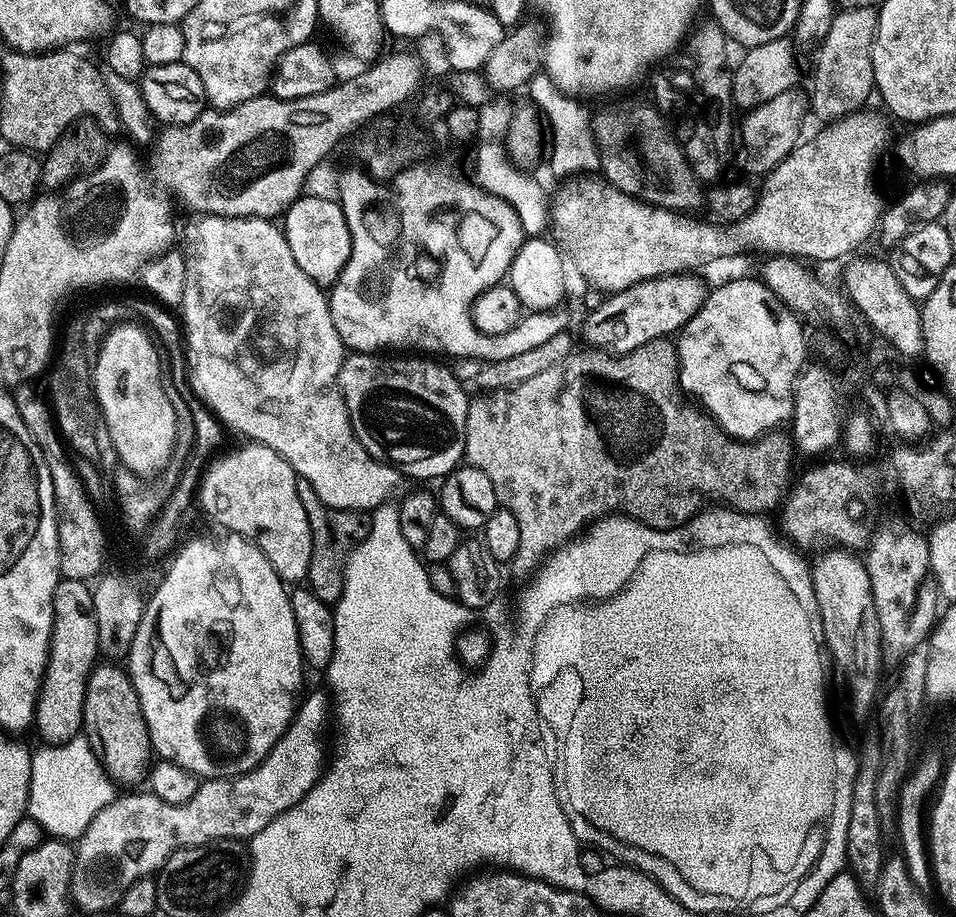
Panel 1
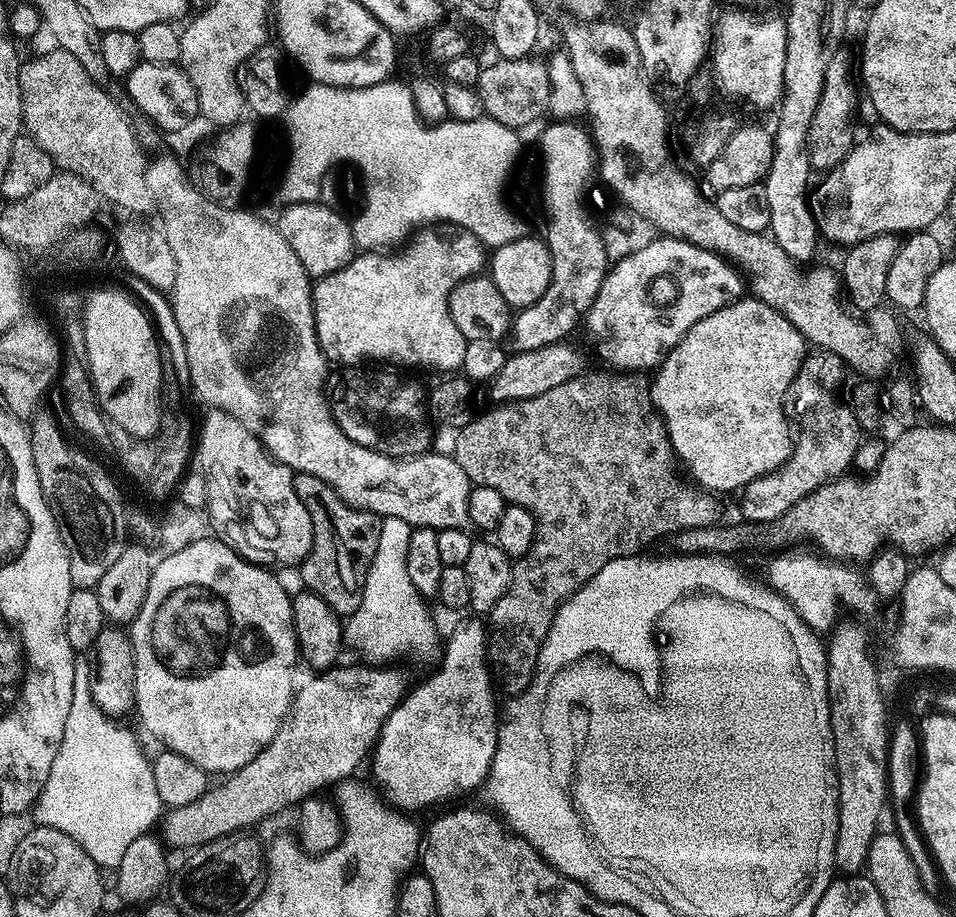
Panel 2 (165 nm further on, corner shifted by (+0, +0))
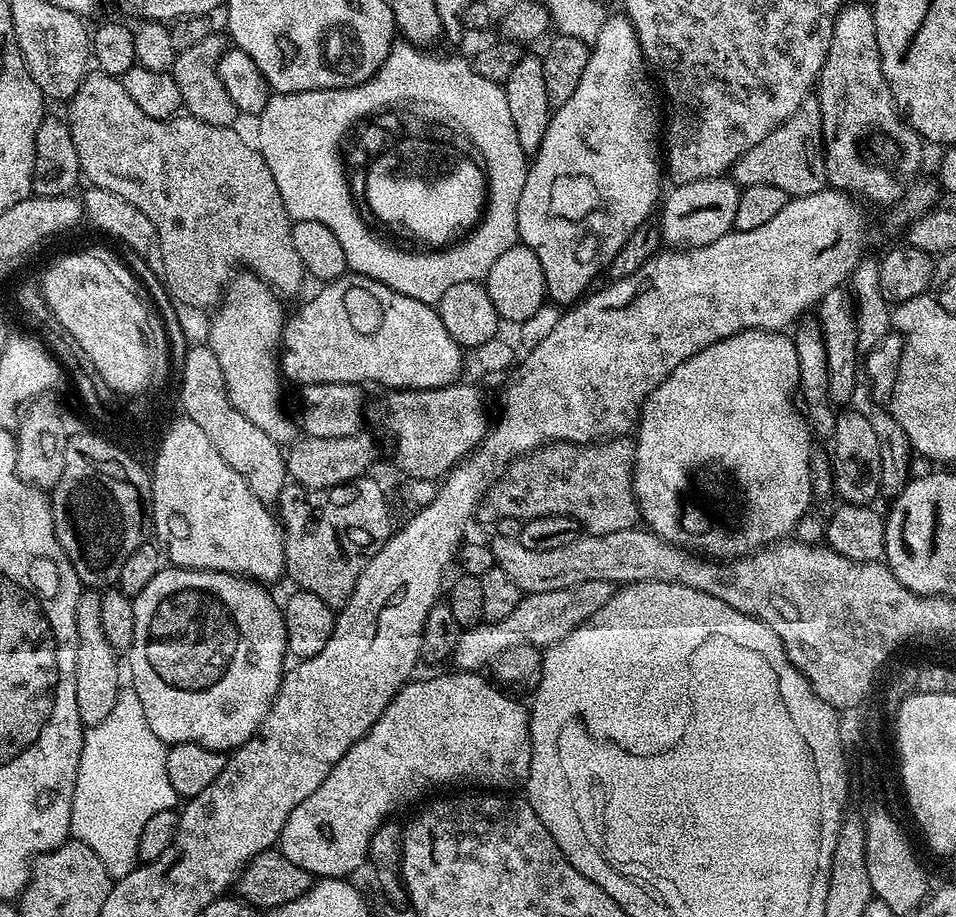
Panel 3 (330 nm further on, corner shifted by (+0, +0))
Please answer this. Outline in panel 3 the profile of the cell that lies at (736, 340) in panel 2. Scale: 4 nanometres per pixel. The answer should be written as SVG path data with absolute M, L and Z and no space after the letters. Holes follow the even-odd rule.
M746 330L730 338L722 338L722 342L714 342L714 346L706 346L706 350L694 354L694 358L686 358L686 362L682 362L682 366L678 366L678 370L674 370L670 378L666 378L666 382L659 384L649 394L640 409L638 427L634 432L636 461L632 471L632 489L636 495L636 504L640 508L640 520L663 540L669 540L677 546L683 545L693 553L721 562L750 556L762 548L767 548L769 544L791 537L795 533L792 531L795 530L796 523L807 514L808 507L812 504L812 496L814 497L814 437L808 430L808 421L800 415L794 399L799 386L796 341L783 331Z

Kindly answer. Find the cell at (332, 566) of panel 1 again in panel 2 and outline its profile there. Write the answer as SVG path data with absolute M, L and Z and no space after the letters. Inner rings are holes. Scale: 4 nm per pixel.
M298 472L292 481L312 523L312 549L298 568L304 579L303 587L318 594L337 616L350 617L362 602L364 579L372 564L374 550L378 550L381 517L367 508L350 507L330 485L322 482L322 478L314 478L314 474Z

